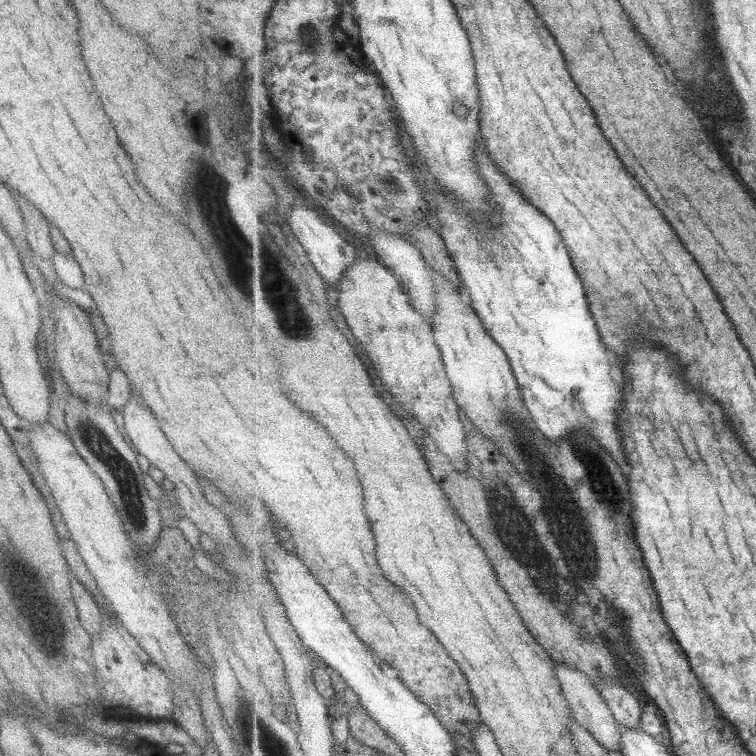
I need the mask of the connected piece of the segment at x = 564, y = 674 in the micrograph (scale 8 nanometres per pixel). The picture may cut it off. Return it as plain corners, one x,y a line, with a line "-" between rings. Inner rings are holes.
556,662
556,673
562,680
564,695
570,702
570,707
574,710
576,722
584,726
605,750
623,753
622,726
613,716
610,706
599,692
597,686
592,684
591,679
586,674
583,674
583,672
577,670
574,666
568,666
568,664

